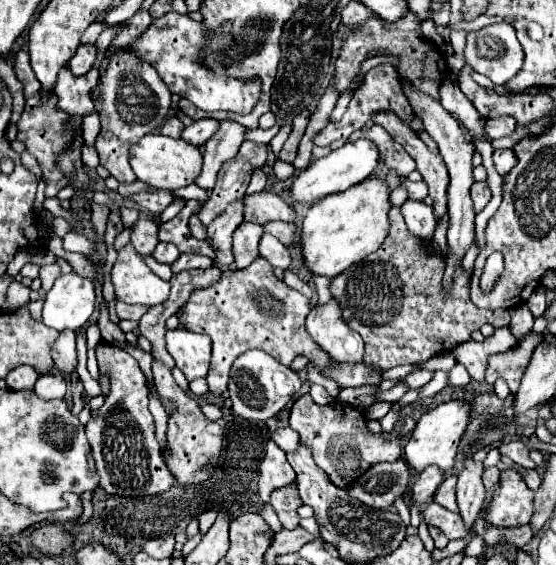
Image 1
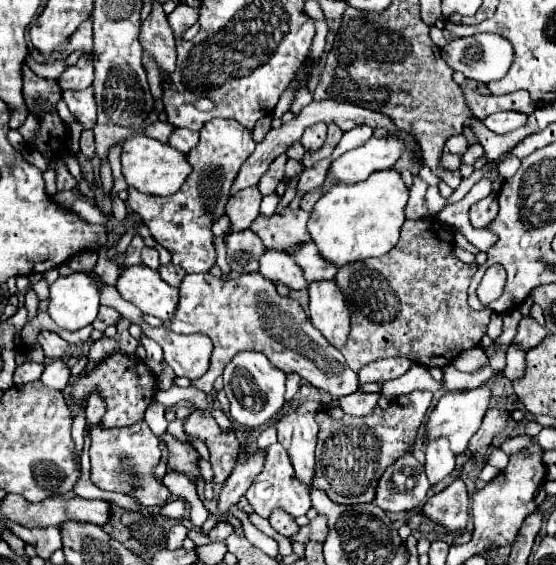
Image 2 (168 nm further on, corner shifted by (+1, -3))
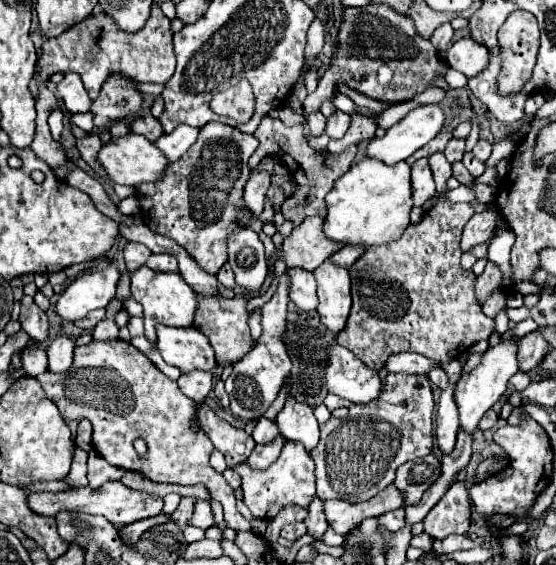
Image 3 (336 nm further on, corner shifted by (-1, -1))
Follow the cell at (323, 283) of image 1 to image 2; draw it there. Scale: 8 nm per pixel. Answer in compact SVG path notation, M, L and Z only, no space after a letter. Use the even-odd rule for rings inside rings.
M312 242L296 244L296 248L290 248L288 254L302 268L308 284L318 282L318 280L334 280L338 272L338 268L332 268L330 264L324 264L324 260L320 260L320 254L316 252L316 246Z

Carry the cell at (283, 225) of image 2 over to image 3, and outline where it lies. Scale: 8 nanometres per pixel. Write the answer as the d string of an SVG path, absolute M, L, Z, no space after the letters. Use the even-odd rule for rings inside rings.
M314 216L306 218L306 222L296 226L290 238L284 240L282 258L288 268L302 268L312 272L342 248L342 242L334 242L324 234L324 218Z

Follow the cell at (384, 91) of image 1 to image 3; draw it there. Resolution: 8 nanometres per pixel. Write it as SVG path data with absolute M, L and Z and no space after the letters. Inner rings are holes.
M314 112L314 114L306 116L306 124L308 124L308 128L310 128L310 132L314 136L322 136L324 134L324 126L326 126L326 118L320 112Z

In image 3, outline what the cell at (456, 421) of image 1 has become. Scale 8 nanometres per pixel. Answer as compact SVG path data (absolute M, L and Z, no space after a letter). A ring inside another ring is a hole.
M502 338L496 346L490 346L482 354L482 360L474 370L462 374L458 382L458 390L456 390L456 402L458 402L458 412L460 412L460 426L466 432L474 432L484 412L490 410L506 392L508 380L518 372L516 352L518 352L518 338L506 338L506 340Z

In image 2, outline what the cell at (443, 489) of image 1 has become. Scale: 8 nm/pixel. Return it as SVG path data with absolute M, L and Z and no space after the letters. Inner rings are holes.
M456 478L448 488L430 496L422 506L422 512L432 518L446 532L464 530L470 512L470 498L464 482Z

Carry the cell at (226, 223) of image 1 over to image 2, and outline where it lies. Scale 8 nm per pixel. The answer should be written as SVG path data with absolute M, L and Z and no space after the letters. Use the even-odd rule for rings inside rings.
M256 186L244 188L228 200L226 216L230 220L230 230L228 234L224 234L224 238L228 238L234 230L246 230L252 224L252 220L258 216L260 200L262 200L262 194Z

